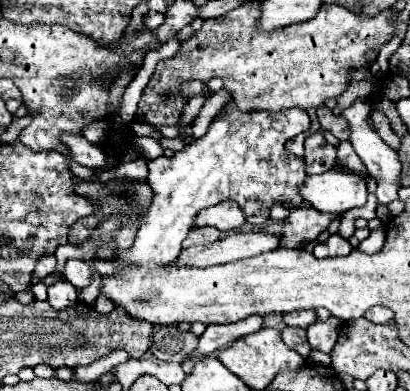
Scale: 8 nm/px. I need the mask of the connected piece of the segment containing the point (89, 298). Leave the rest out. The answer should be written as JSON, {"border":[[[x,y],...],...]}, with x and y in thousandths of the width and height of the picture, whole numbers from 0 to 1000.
{"border":[[[232,706],[232,716],[227,716],[227,726],[217,726],[212,737],[202,737],[198,742],[198,772],[207,772],[207,777],[227,777],[232,772],[232,762],[241,757],[241,706]]]}

